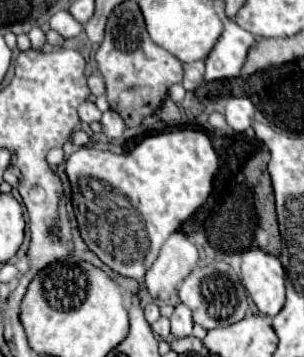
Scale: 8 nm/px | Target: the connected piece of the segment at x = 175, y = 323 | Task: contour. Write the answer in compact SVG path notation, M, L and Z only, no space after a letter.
M182 303L176 305L172 317L170 317L170 323L172 323L172 335L174 337L188 337L192 335L192 311L188 307L184 307Z

